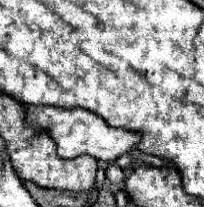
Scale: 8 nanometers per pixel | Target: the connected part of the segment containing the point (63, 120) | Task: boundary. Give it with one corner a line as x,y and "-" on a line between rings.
26,106
26,108
28,108
28,122
50,132
50,136
58,144
58,154
62,158
76,158
88,154
100,162
114,162
122,154
138,150
140,132
112,128
100,116
84,108
70,108
70,110
56,108
56,106

